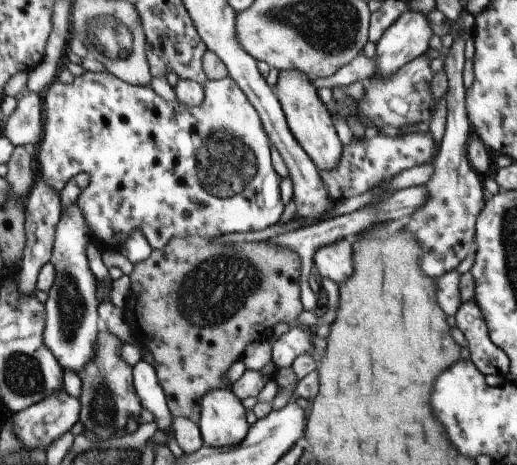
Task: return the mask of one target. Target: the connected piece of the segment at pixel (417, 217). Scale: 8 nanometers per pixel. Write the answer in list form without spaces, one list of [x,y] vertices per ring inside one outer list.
[[[461,35],[454,37],[443,57],[442,68],[448,82],[444,94],[447,106],[447,124],[445,124],[445,134],[443,134],[441,146],[439,146],[439,154],[433,160],[435,172],[429,178],[429,182],[425,184],[425,188],[429,190],[425,208],[427,208],[433,224],[425,224],[425,208],[419,208],[417,212],[413,212],[409,222],[405,224],[405,230],[417,236],[421,250],[423,250],[419,268],[423,270],[423,274],[427,274],[431,278],[439,278],[444,272],[455,269],[465,256],[473,256],[475,252],[475,246],[473,246],[474,224],[486,199],[479,176],[471,170],[471,166],[465,158],[465,144],[468,135],[471,134],[465,110],[466,90],[461,82],[461,71],[463,62],[465,62],[463,57],[465,41]]]

